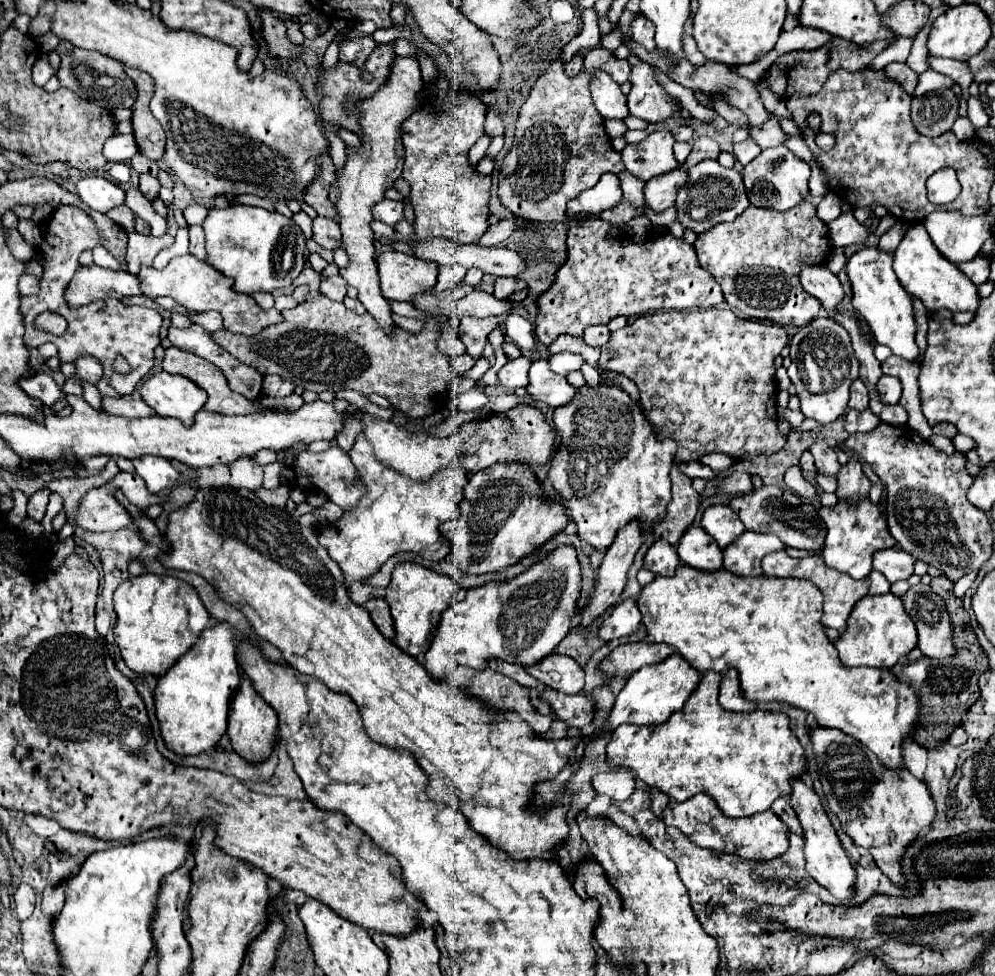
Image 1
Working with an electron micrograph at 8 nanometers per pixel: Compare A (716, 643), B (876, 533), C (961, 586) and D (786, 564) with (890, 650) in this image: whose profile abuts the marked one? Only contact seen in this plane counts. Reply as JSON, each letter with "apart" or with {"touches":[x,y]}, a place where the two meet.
{"A":{"touches":[849,665]},"B":"apart","C":"apart","D":{"touches":[851,611]}}

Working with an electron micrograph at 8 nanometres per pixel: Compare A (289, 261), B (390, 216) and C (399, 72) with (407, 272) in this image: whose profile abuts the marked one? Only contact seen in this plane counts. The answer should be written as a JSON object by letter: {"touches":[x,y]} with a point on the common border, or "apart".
{"A":"apart","B":"apart","C":{"touches":[379,280]}}

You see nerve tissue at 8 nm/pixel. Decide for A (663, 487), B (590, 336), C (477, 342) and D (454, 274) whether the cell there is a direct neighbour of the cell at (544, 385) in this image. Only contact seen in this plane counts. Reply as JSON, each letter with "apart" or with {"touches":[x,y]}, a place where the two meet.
{"A":{"touches":[568,402]},"B":"apart","C":"apart","D":"apart"}

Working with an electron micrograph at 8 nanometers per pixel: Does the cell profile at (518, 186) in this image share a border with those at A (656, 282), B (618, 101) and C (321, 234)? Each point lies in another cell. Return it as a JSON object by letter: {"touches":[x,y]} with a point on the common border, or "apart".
{"A":{"touches":[568,201]},"B":{"touches":[592,98]},"C":"apart"}

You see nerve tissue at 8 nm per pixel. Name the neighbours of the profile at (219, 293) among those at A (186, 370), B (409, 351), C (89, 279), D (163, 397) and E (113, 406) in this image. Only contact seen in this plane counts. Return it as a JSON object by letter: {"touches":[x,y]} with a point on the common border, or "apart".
{"A":"apart","B":{"touches":[256,332]},"C":{"touches":[139,284]},"D":"apart","E":"apart"}

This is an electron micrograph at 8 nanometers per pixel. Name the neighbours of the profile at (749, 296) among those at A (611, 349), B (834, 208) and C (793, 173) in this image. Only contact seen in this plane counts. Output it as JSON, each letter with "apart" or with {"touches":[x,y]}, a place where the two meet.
{"A":{"touches":[744,317]},"B":{"touches":[818,216]},"C":{"touches":[776,209]}}

